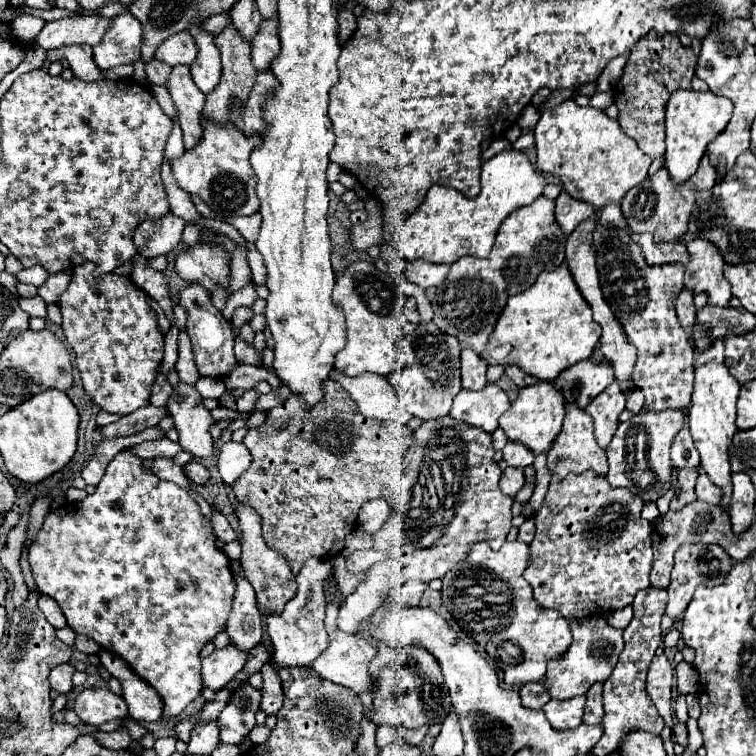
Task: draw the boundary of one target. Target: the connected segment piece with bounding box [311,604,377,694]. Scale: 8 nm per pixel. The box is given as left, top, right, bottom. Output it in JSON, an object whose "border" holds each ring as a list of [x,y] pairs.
{"border":[[[327,604],[325,628],[327,628],[327,634],[329,634],[329,646],[327,646],[327,650],[311,664],[311,668],[313,668],[323,680],[329,680],[329,682],[335,682],[335,684],[343,684],[343,686],[347,686],[347,688],[353,688],[357,694],[363,692],[363,690],[371,690],[371,688],[373,688],[373,680],[371,680],[371,674],[369,674],[369,662],[375,658],[377,650],[375,650],[373,644],[369,644],[369,642],[363,640],[361,636],[341,632],[339,626],[337,626],[337,610],[339,610],[337,604]]]}

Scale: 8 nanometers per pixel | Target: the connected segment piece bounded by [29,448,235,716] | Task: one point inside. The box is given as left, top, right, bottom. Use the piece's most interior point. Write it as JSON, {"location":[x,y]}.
{"location":[134,567]}

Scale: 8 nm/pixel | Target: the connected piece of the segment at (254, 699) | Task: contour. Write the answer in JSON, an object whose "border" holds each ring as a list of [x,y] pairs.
{"border":[[[243,682],[231,694],[231,702],[223,708],[223,712],[217,718],[221,742],[241,744],[255,726],[255,712],[259,710],[259,706],[261,706],[261,690],[253,688],[249,682]]]}

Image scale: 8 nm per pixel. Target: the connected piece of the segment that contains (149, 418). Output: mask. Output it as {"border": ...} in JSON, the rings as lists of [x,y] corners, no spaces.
{"border":[[[153,404],[149,406],[143,406],[143,410],[137,410],[135,414],[129,414],[129,416],[121,416],[117,422],[113,424],[107,424],[107,426],[101,426],[99,432],[103,438],[115,438],[115,436],[131,436],[131,434],[137,434],[137,432],[143,432],[147,428],[153,428],[157,426],[157,422],[167,416],[169,410],[167,406],[165,408],[155,408]]]}

